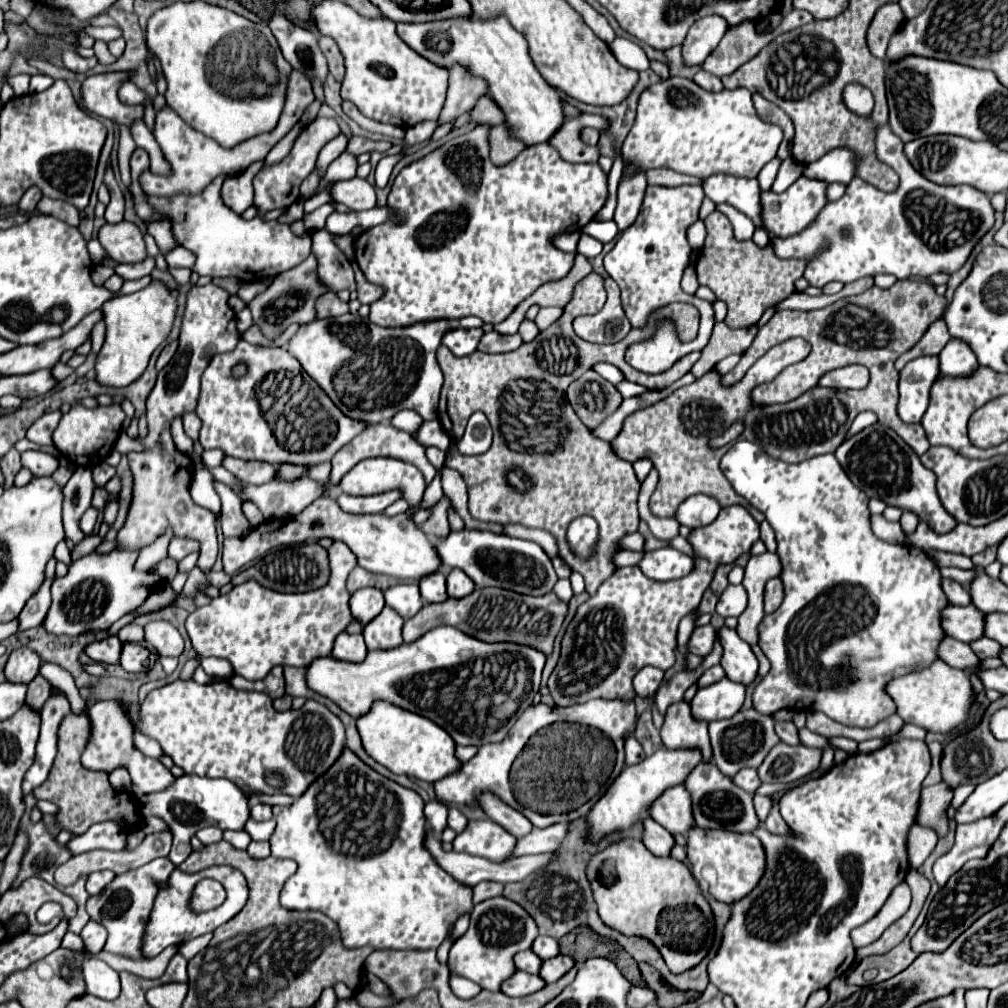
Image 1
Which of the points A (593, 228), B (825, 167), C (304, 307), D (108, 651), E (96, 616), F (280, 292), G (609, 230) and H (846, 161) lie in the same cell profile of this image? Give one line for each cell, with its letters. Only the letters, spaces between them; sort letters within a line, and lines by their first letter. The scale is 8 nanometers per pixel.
A G
B H
C F
D
E

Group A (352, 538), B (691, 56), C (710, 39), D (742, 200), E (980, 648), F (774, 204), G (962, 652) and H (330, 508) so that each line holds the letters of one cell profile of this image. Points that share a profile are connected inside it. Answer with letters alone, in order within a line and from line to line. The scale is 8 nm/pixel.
A H
B C
D
E
F
G

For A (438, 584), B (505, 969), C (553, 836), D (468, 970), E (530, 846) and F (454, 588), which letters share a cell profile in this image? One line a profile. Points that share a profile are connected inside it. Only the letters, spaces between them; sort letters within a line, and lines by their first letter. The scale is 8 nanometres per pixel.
A
B D
C E
F

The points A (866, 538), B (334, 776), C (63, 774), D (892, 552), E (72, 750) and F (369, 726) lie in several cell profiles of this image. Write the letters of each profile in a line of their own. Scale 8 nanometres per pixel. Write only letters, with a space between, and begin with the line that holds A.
A D
B
C E
F

